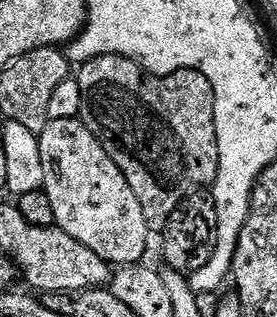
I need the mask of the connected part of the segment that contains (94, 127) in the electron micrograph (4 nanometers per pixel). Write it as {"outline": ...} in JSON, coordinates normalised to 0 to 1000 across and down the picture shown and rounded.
{"outline":[[[426,167],[361,174],[307,192],[278,221],[296,353],[289,379],[361,438],[390,489],[462,565],[462,590],[505,628],[505,653],[545,726],[596,726],[668,584],[718,571],[729,584],[787,571],[787,454],[773,397],[773,278],[718,218],[635,218],[581,237],[509,218],[487,192]]]}

